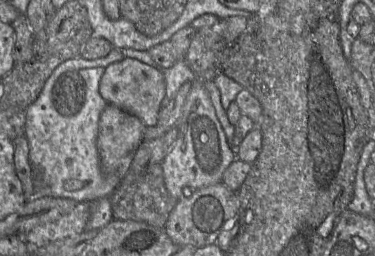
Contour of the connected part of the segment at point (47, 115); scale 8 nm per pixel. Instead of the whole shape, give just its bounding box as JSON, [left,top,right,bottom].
[25,48,124,202]

